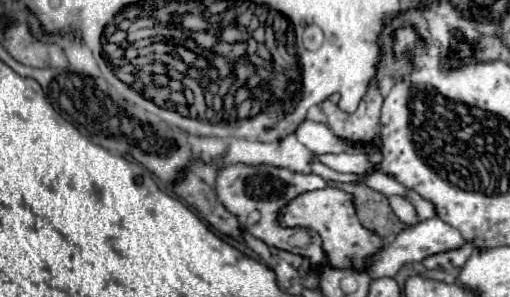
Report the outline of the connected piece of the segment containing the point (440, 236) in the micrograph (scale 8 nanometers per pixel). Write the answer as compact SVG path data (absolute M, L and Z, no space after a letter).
M430 218L430 220L422 220L416 226L406 228L404 232L400 232L396 236L396 240L388 246L384 246L376 256L372 256L372 260L368 262L368 274L372 278L382 278L382 276L394 276L406 262L420 262L426 256L432 254L440 254L440 252L448 252L448 250L456 250L460 246L464 246L466 240L462 238L462 234L452 228L450 224L442 222L440 218Z

